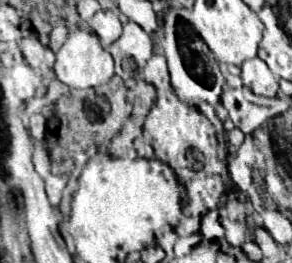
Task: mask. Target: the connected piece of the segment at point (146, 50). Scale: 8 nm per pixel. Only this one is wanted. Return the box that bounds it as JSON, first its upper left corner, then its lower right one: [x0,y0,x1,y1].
[109,22,153,80]

